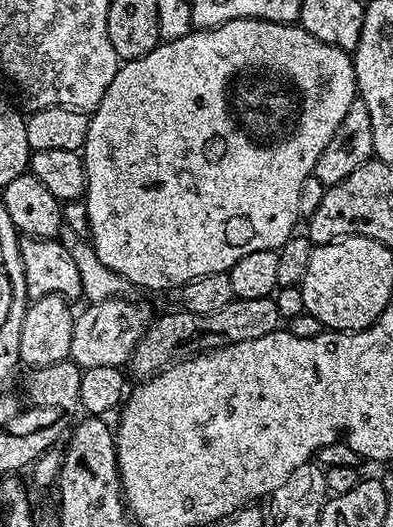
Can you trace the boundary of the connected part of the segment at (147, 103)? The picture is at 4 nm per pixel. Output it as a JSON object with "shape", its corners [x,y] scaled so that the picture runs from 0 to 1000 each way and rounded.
{"shape":[[[621,34],[618,38],[588,38],[565,49],[542,49],[532,57],[496,53],[476,68],[466,68],[455,76],[412,78],[384,99],[374,99],[374,106],[331,110],[316,121],[300,123],[293,152],[282,152],[282,167],[272,167],[262,190],[247,199],[247,207],[234,211],[226,241],[221,243],[221,266],[211,279],[216,324],[221,326],[221,349],[216,351],[211,381],[226,412],[226,452],[237,461],[237,474],[252,486],[252,493],[262,493],[262,501],[272,509],[282,509],[305,528],[316,528],[321,537],[338,541],[341,535],[344,541],[361,543],[369,550],[443,548],[440,552],[448,552],[453,546],[476,541],[491,528],[580,516],[601,497],[618,493],[618,486],[639,486],[639,478],[659,478],[662,474],[705,476],[733,452],[748,450],[753,436],[746,435],[753,433],[756,421],[761,423],[761,364],[771,357],[771,342],[791,336],[802,311],[812,304],[812,288],[822,288],[822,281],[832,281],[842,258],[852,258],[852,243],[863,243],[873,220],[883,220],[893,197],[911,184],[908,146],[903,144],[891,97],[865,95],[842,83],[822,83],[822,76],[802,76],[802,68],[791,68],[791,61],[781,61],[766,47],[733,42],[682,42],[656,34]]]}

